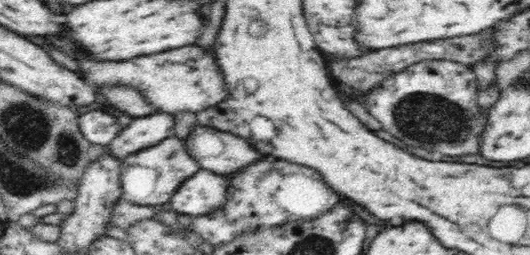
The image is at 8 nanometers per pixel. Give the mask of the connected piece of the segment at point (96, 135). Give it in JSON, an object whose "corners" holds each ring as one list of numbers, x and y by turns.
{"corners":[[96,107,82,110,78,127,84,138,96,145,108,145,120,133,120,125,116,123,116,117,104,113,102,109,98,111]]}

